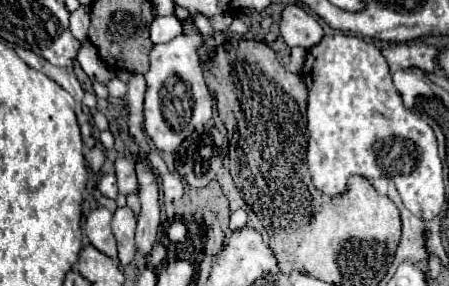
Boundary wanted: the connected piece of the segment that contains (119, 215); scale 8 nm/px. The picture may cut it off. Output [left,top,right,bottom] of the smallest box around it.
[112,206,136,266]

